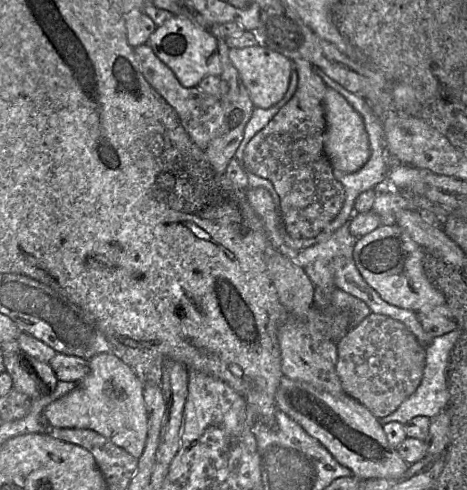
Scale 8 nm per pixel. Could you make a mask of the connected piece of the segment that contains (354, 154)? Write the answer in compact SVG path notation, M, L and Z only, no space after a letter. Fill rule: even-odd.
M327 87L325 116L324 151L333 169L345 173L353 173L360 170L370 157L368 134L361 115L338 92Z

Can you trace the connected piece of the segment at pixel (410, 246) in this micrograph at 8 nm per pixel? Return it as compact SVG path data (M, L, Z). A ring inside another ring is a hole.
M398 225L379 226L357 239L353 258L363 279L387 303L419 312L445 305L445 296L428 279L424 270L426 251Z

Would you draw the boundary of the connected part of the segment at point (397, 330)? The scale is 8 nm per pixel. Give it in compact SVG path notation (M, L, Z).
M371 313L337 343L336 371L345 393L366 406L378 419L393 413L419 387L426 348L401 322Z

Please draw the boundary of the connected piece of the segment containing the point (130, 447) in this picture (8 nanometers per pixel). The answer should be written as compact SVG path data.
M112 353L97 354L88 363L89 374L77 383L74 390L47 405L43 414L54 427L93 430L138 459L148 435L143 383L127 364Z

